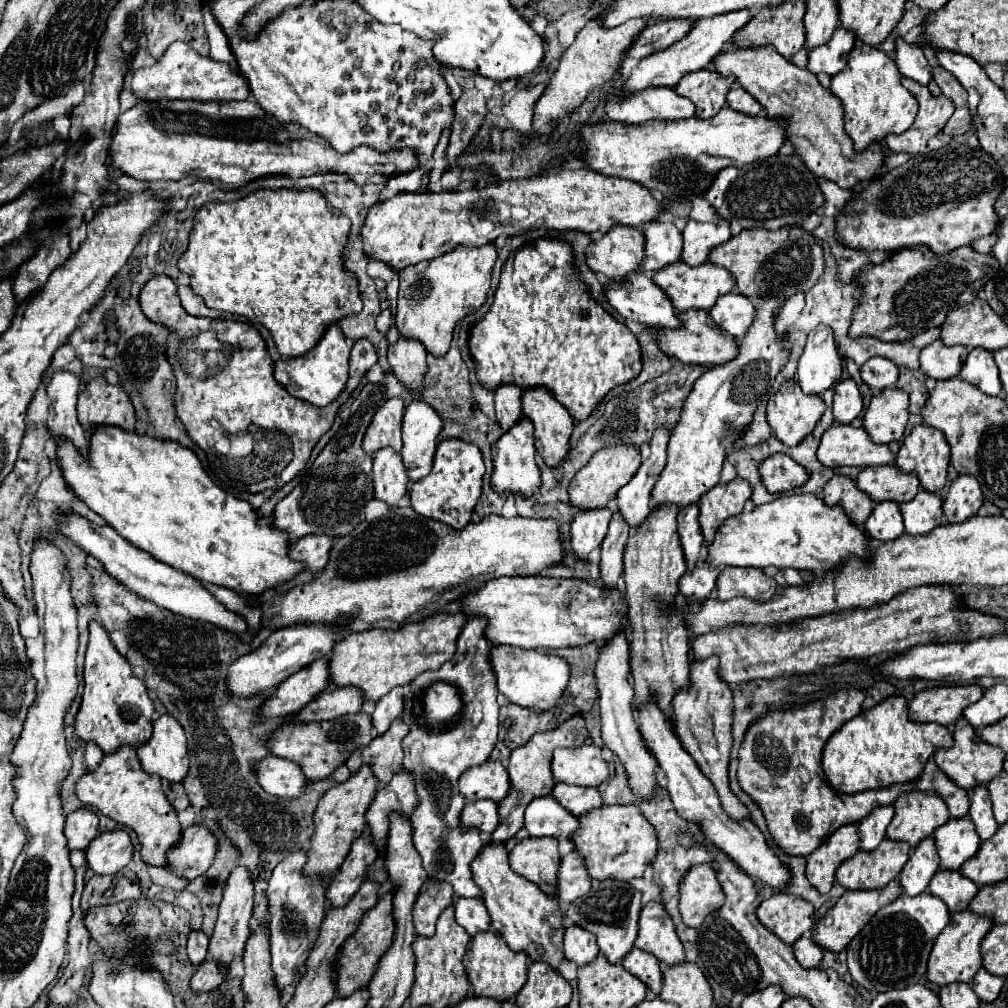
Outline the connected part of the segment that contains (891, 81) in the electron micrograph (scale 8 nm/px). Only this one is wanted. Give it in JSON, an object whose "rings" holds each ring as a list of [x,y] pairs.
{"rings":[[[854,47],[846,67],[832,77],[830,91],[844,107],[844,129],[852,137],[856,151],[864,151],[870,143],[882,141],[888,133],[904,133],[918,113],[916,97],[902,87],[896,63],[880,49],[862,51]]]}

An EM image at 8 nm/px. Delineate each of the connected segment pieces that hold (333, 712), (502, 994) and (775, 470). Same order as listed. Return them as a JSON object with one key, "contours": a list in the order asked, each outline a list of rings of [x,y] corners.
{"contours":[[[[332,687],[324,689],[314,701],[300,709],[296,721],[312,723],[312,721],[326,721],[348,713],[358,713],[362,709],[364,695],[360,689],[354,687]]],[[[480,933],[470,939],[466,955],[462,959],[468,981],[474,989],[476,997],[490,997],[496,1001],[508,1001],[518,995],[518,991],[526,983],[526,955],[524,953],[514,953],[504,945],[504,939],[498,933]]],[[[772,455],[760,465],[760,475],[770,493],[784,493],[796,487],[802,487],[810,473],[796,461],[792,461],[788,455]]]]}

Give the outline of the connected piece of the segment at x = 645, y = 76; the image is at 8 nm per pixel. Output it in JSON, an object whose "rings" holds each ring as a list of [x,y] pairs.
{"rings":[[[740,9],[736,13],[724,13],[724,17],[710,17],[710,19],[704,19],[704,21],[696,21],[690,29],[690,33],[680,39],[676,45],[670,45],[668,49],[664,51],[658,51],[658,53],[652,53],[648,57],[644,57],[634,73],[628,77],[628,81],[624,83],[624,91],[626,93],[632,93],[632,91],[640,91],[644,87],[674,87],[678,85],[678,81],[686,75],[686,73],[692,73],[692,71],[700,71],[704,67],[708,67],[708,63],[712,61],[714,55],[720,53],[720,49],[732,39],[732,35],[742,29],[748,21],[750,21],[752,13],[750,9]]]}

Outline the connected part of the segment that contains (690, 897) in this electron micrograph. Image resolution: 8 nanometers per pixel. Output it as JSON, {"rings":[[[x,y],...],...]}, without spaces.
{"rings":[[[712,865],[692,867],[680,885],[680,915],[688,927],[698,927],[710,913],[724,905],[724,891]]]}

